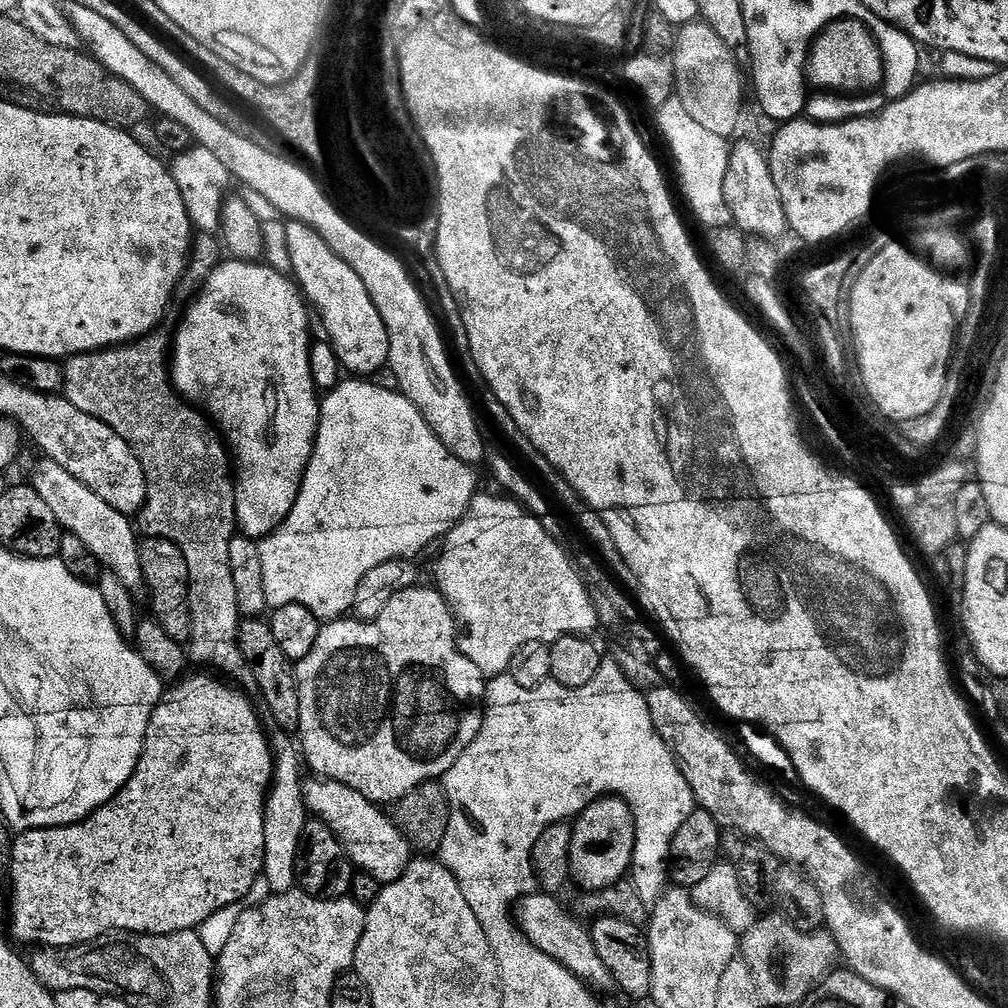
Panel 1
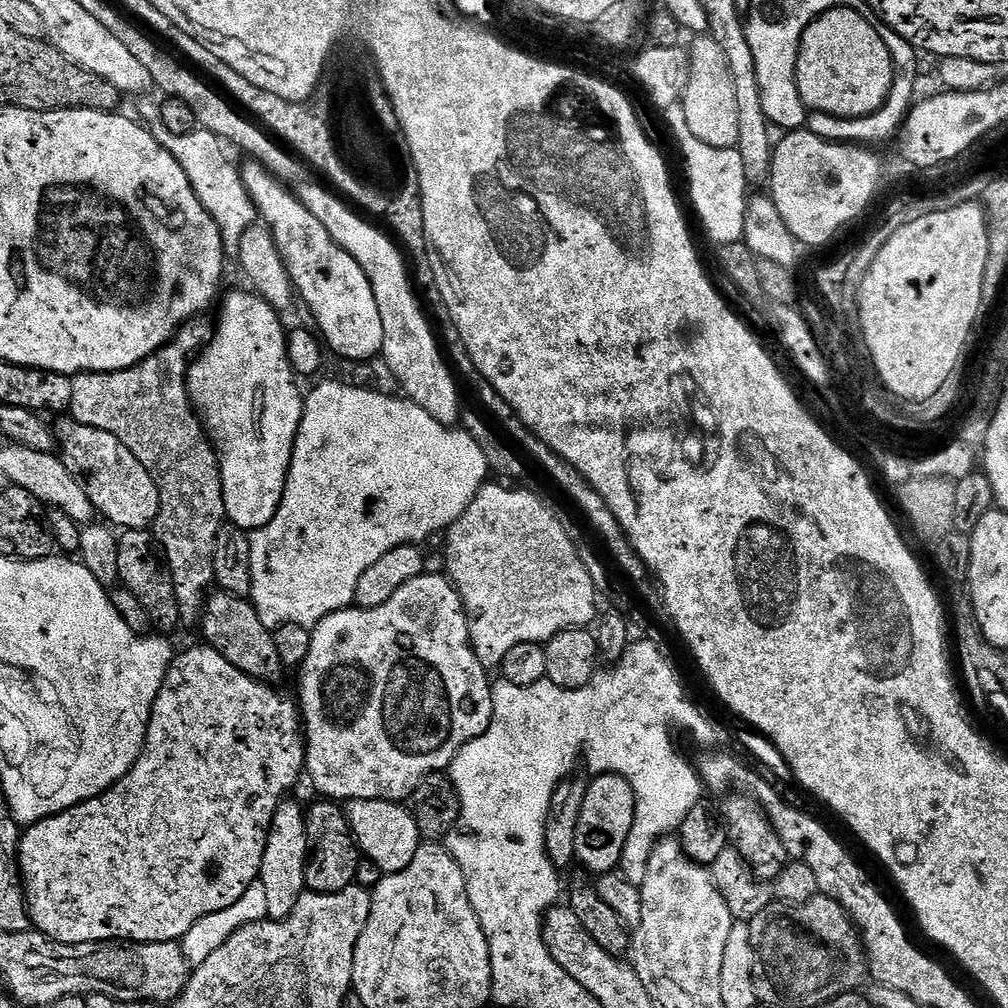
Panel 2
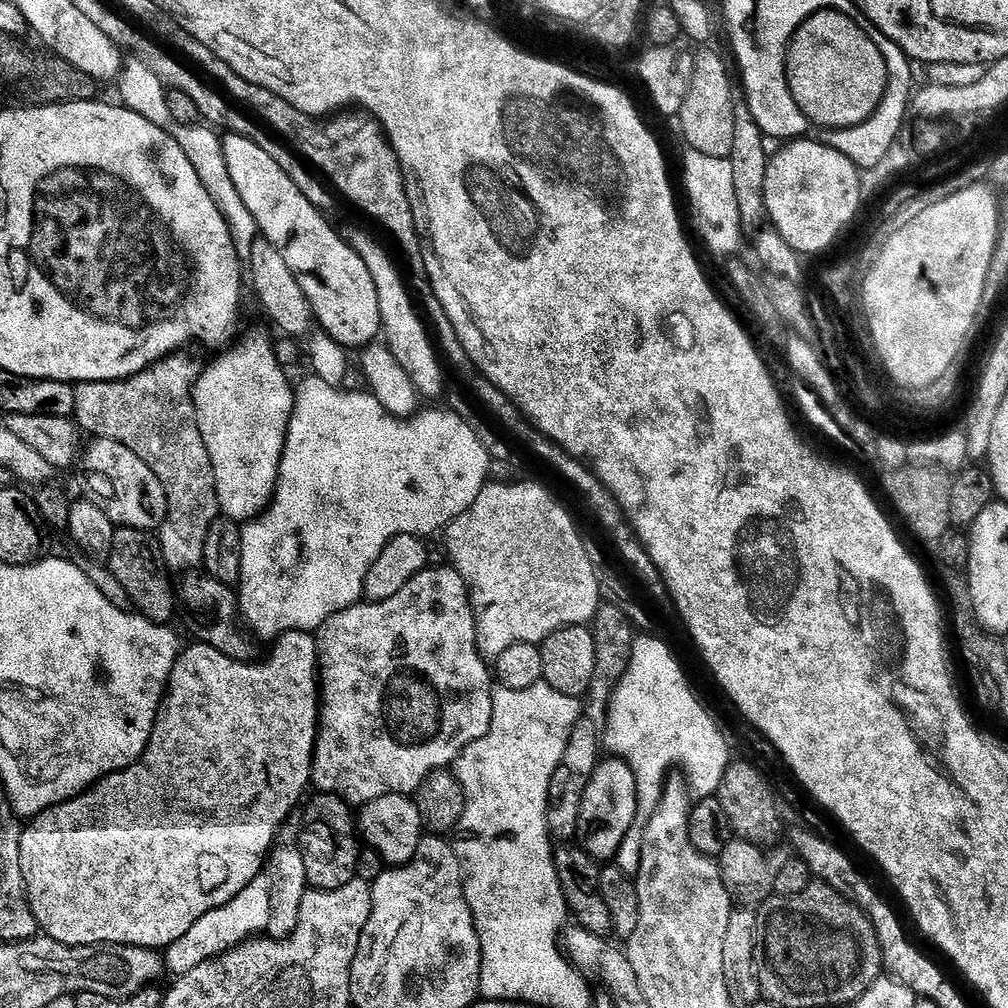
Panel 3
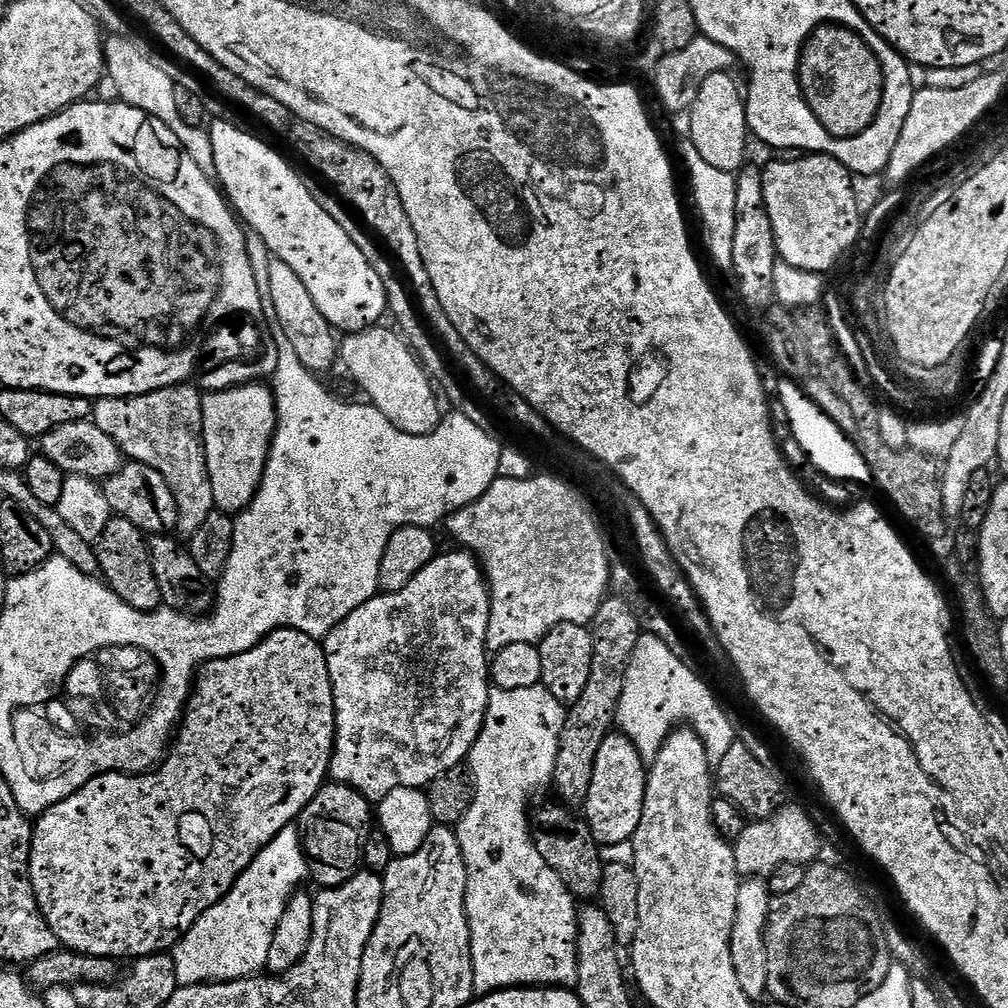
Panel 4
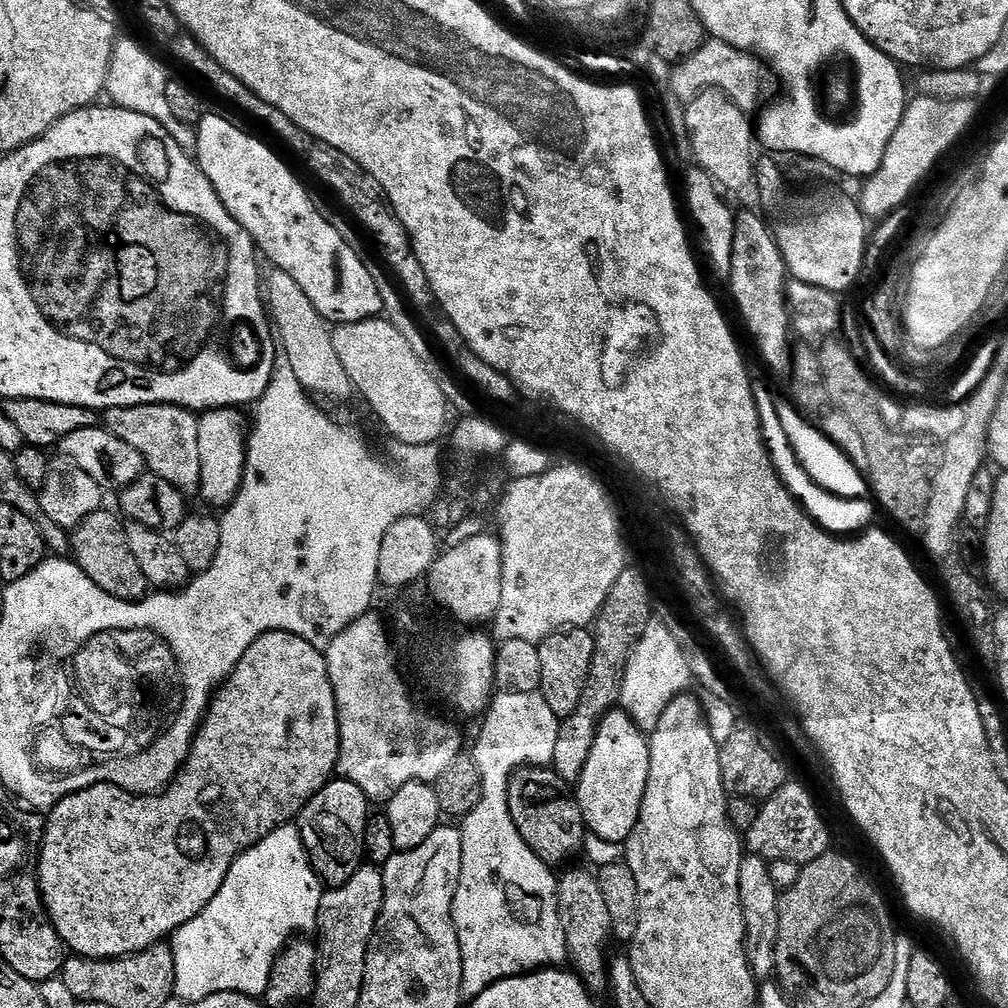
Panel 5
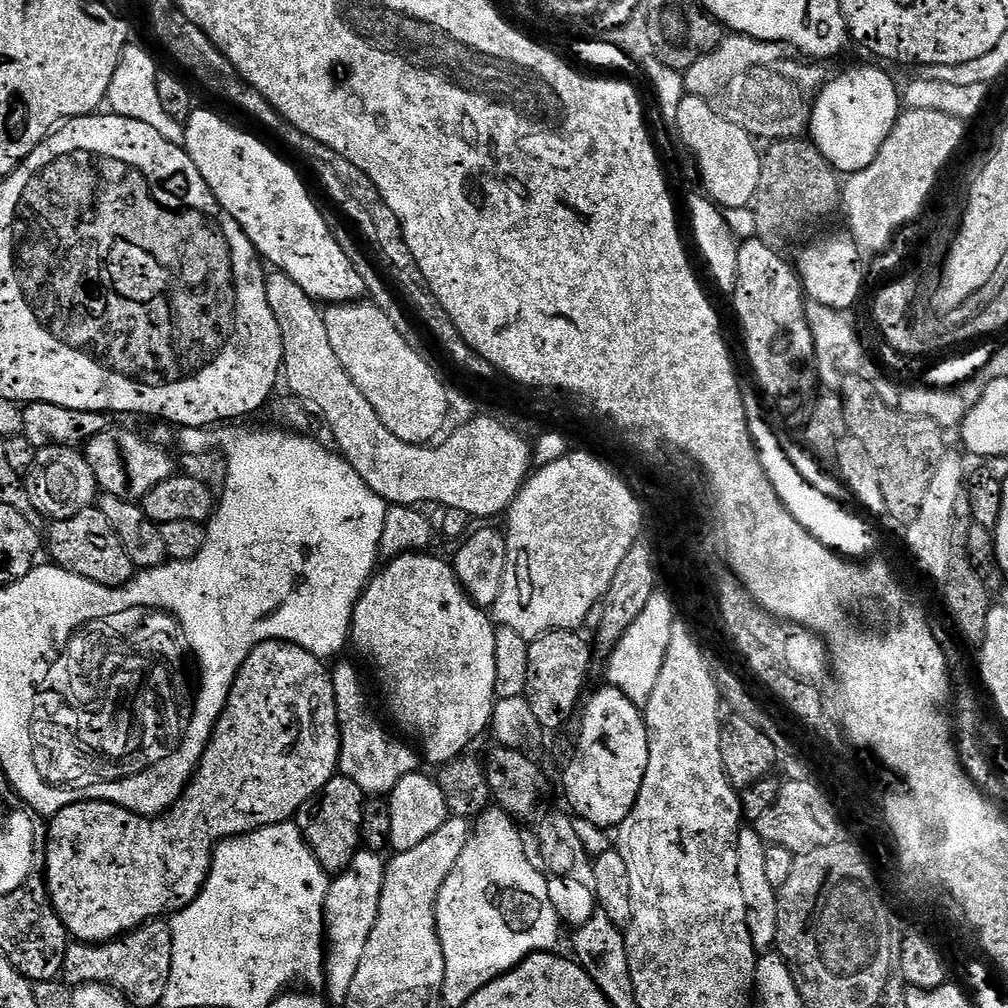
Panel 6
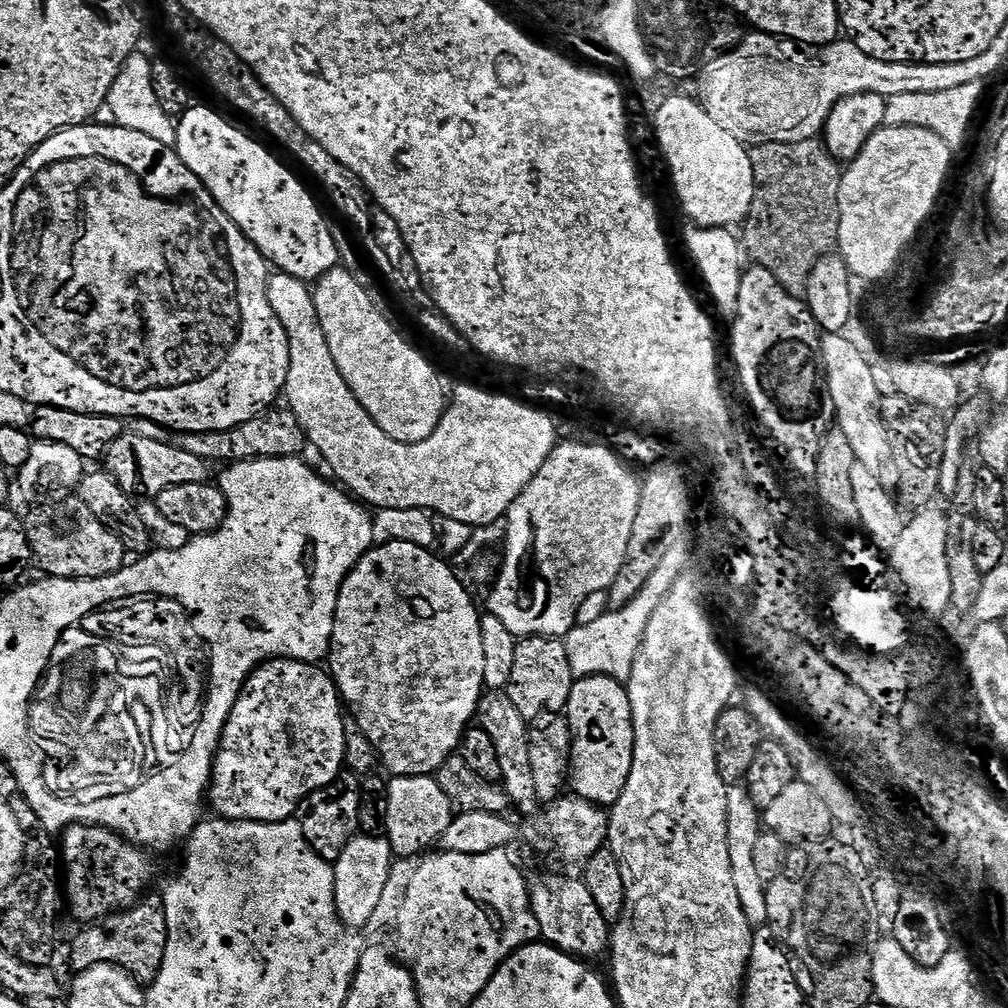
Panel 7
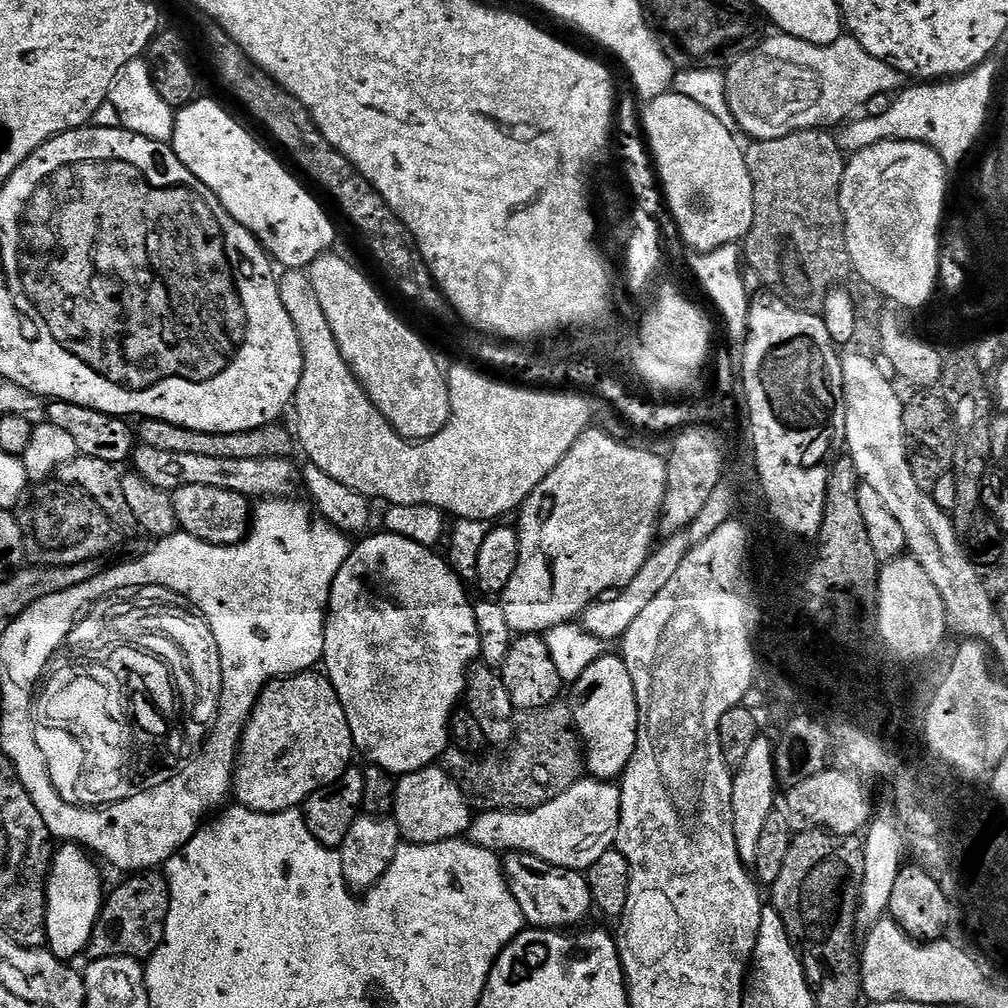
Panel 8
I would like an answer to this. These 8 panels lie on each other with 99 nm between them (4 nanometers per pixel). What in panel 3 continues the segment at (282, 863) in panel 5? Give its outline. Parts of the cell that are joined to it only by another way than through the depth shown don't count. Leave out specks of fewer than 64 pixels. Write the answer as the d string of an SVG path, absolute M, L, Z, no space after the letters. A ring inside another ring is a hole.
M264 874L257 876L254 882L250 882L250 886L246 886L246 890L242 890L242 894L238 894L238 898L198 918L198 922L194 922L194 926L190 926L190 930L182 934L182 938L178 938L178 942L174 942L166 949L162 959L167 971L173 972L173 977L185 976L190 970L202 966L202 962L214 960L217 956L223 956L241 947L245 942L259 937L267 929L270 922L273 881L269 877L267 880L266 877Z

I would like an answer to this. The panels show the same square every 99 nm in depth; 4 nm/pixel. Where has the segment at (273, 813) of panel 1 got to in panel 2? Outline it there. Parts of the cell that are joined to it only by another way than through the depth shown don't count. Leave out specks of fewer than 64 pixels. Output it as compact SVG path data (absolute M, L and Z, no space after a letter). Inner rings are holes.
M293 798L285 799L274 814L274 822L268 831L266 850L262 854L262 866L258 883L266 890L267 919L284 920L298 906L298 898L305 892L304 879L308 864L308 817L305 809Z

